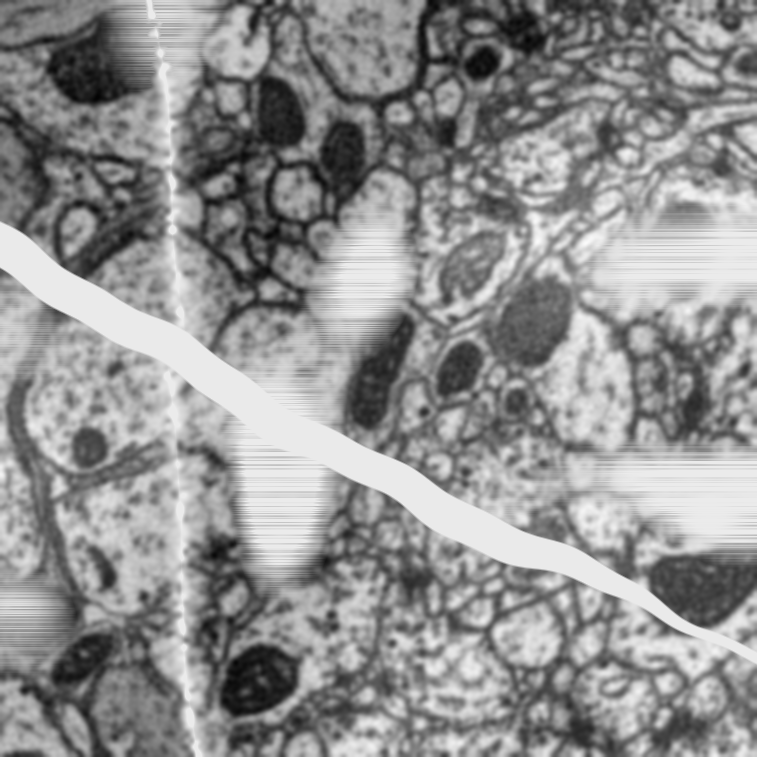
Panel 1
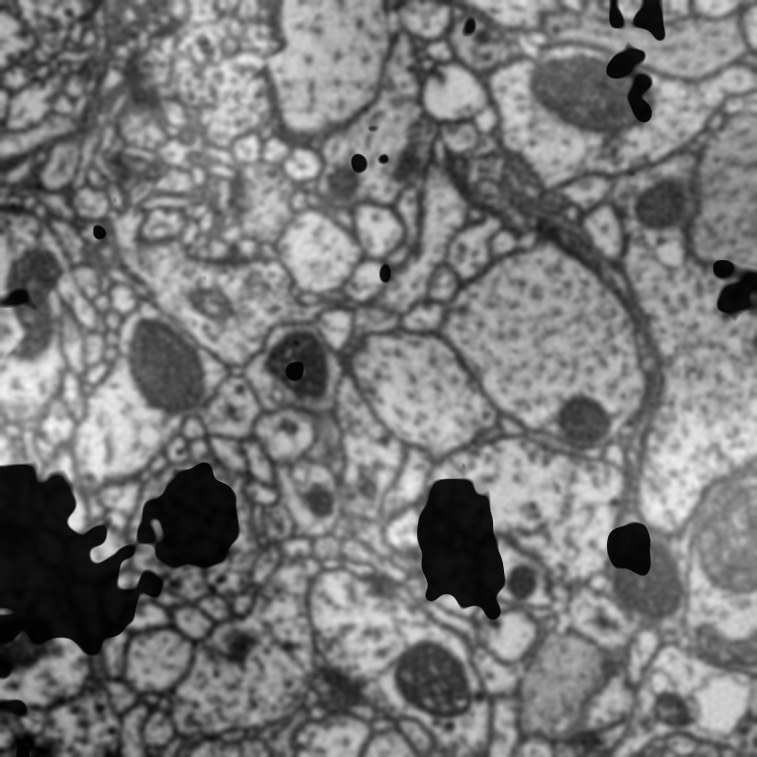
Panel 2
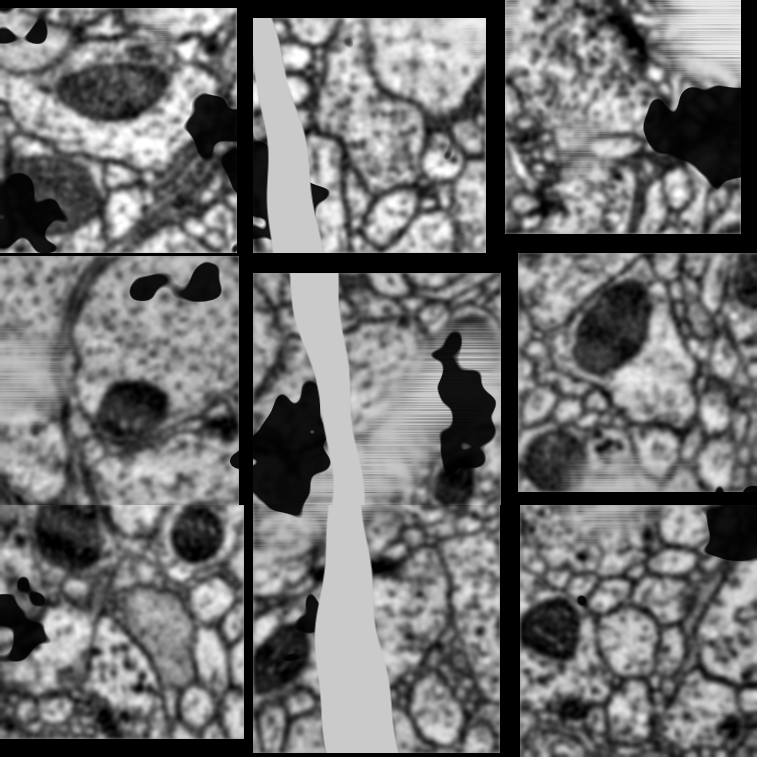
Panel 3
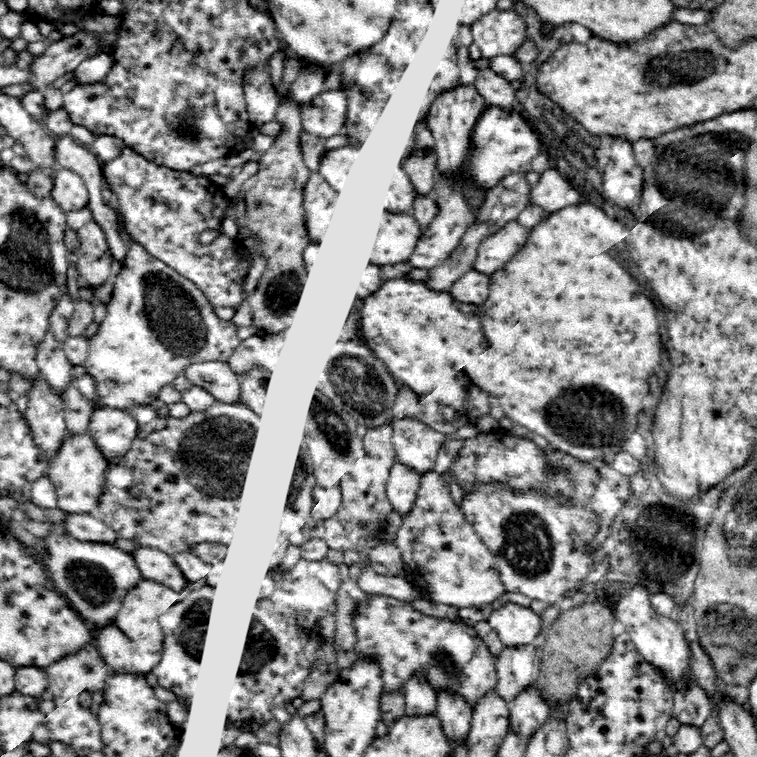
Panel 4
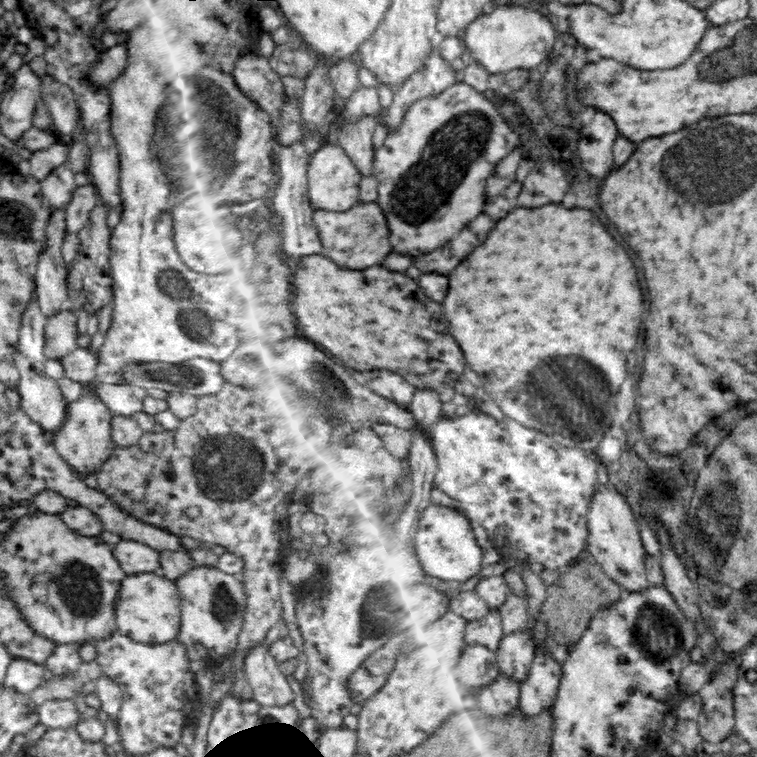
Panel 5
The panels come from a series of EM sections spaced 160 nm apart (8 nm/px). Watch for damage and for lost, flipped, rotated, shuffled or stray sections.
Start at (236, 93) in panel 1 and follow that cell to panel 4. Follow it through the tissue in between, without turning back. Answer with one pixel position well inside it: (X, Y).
(498, 94)

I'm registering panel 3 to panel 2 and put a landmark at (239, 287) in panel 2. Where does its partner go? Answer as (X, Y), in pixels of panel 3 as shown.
(540, 259)

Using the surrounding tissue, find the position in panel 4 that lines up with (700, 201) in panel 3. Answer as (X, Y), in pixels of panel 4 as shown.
(56, 205)

